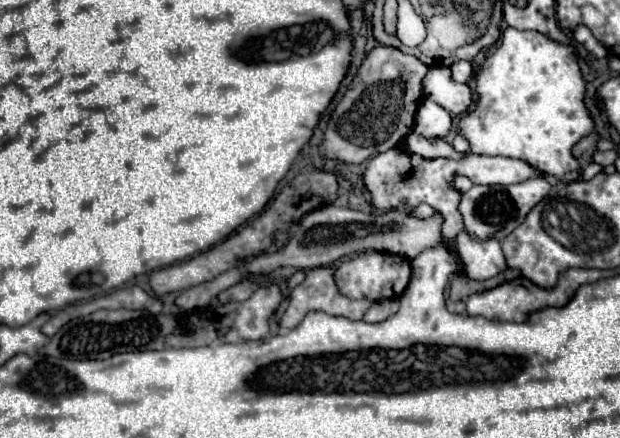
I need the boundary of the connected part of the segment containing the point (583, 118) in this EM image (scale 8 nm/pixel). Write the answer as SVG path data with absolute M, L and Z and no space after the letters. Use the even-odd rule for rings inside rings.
M508 28L502 34L500 46L482 64L476 76L476 106L462 114L458 122L458 134L470 142L474 154L506 156L524 160L526 164L562 178L570 170L578 170L580 162L572 156L572 146L594 130L594 120L584 106L584 80L576 62L574 46L562 46L540 32Z

